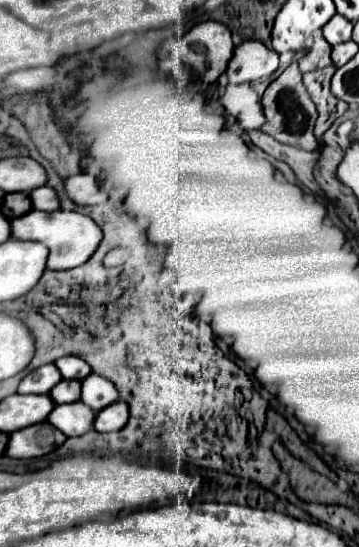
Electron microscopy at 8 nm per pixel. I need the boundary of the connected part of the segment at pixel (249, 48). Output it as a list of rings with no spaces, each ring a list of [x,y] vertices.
[[[244,40],[234,48],[234,56],[228,64],[230,84],[254,82],[256,78],[266,78],[278,70],[278,54],[266,48],[262,42]]]

